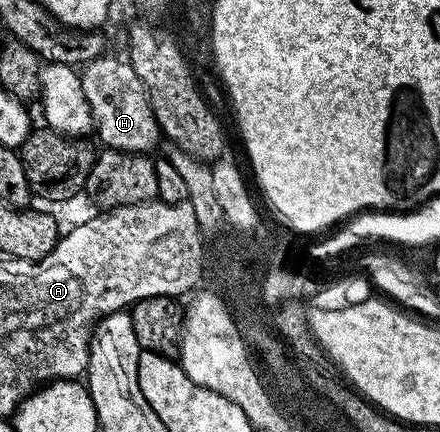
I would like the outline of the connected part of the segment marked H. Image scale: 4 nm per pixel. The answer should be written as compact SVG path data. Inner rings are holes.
M102 56L96 58L94 62L88 63L80 71L81 83L83 84L83 96L87 96L87 104L93 113L93 124L95 134L105 141L104 145L111 150L126 150L128 154L145 154L153 152L157 146L157 141L162 141L161 128L157 124L157 117L153 114L153 108L149 103L149 94L145 90L145 85L135 76L135 68L124 57L109 58Z

